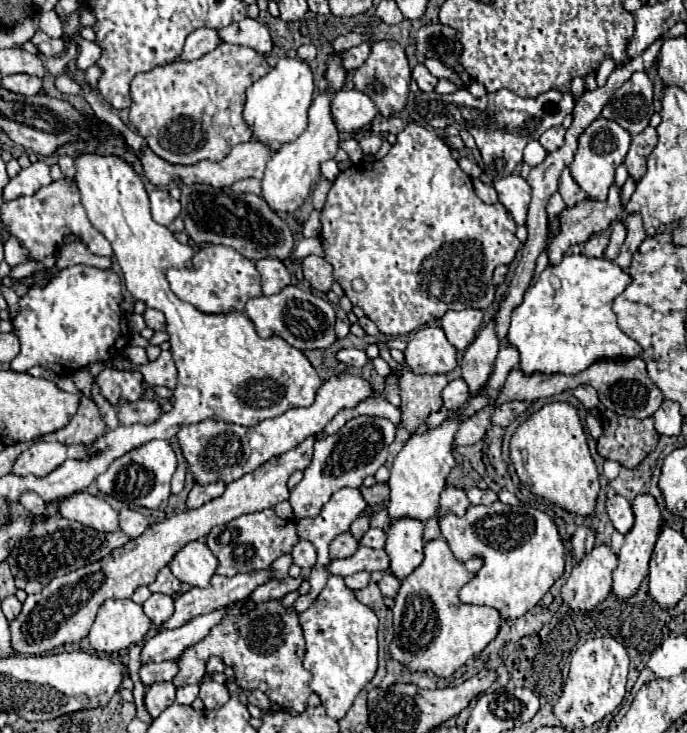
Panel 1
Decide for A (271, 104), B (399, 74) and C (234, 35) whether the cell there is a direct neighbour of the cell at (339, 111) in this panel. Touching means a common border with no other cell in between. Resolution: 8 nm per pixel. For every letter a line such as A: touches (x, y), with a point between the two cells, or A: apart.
A: apart
B: touches (368, 95)
C: apart

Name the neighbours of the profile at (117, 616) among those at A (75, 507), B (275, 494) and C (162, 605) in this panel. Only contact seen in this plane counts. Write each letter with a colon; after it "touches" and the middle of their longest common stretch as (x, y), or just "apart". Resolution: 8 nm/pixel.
A: apart
B: touches (98, 609)
C: touches (146, 615)

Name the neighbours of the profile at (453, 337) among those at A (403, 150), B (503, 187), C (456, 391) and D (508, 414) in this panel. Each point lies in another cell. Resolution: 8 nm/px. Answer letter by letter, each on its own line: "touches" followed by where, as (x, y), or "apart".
A: touches (461, 309)
B: apart
C: apart
D: apart

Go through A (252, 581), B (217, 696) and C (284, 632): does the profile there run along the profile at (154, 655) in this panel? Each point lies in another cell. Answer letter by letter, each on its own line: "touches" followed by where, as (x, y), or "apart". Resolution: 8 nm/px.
A: touches (191, 619)
B: apart
C: touches (205, 636)

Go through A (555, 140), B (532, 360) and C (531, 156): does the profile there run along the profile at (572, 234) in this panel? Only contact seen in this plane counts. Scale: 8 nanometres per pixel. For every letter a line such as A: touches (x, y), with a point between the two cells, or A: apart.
A: apart
B: touches (560, 261)
C: apart

